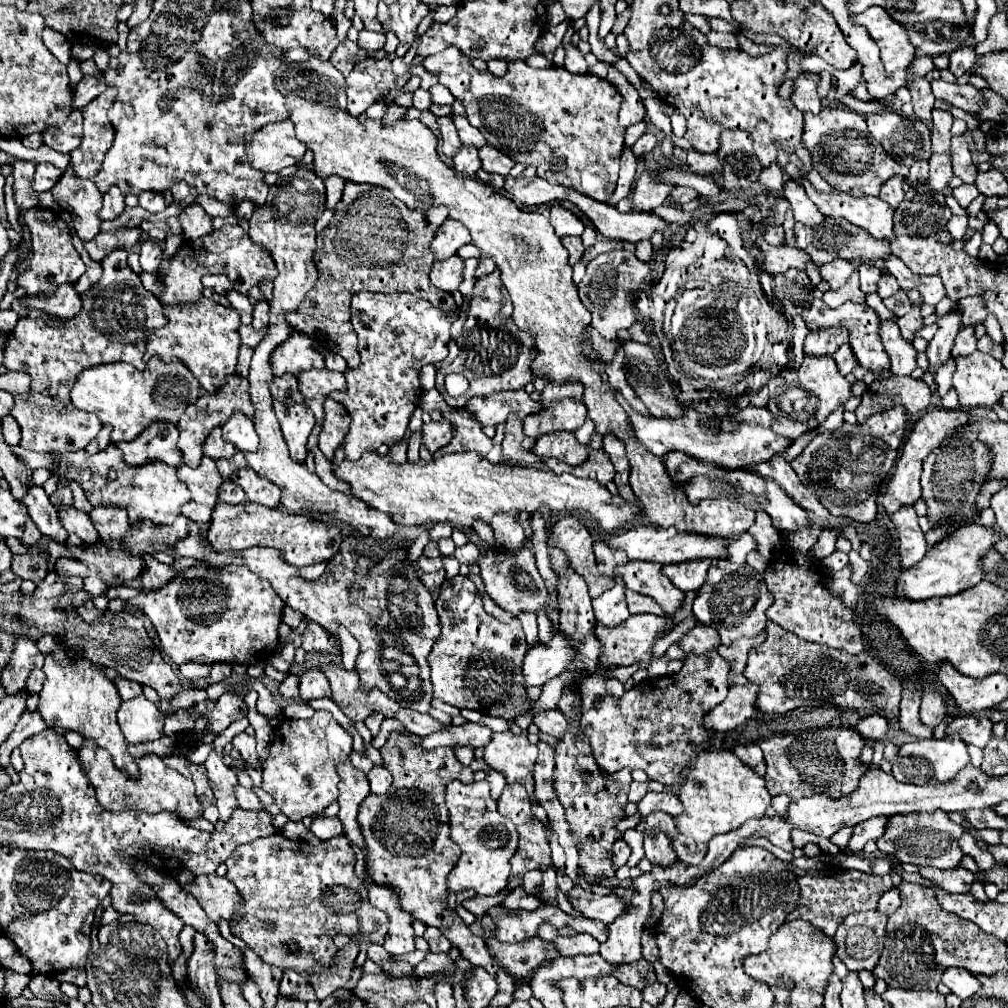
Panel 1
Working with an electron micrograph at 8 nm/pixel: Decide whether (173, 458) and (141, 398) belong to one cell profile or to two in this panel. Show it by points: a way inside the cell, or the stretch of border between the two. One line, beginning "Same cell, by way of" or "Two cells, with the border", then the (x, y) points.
Two cells, with the border (116, 444), (134, 441), (138, 435), (142, 434), (142, 431), (145, 431), (155, 422), (177, 424)

